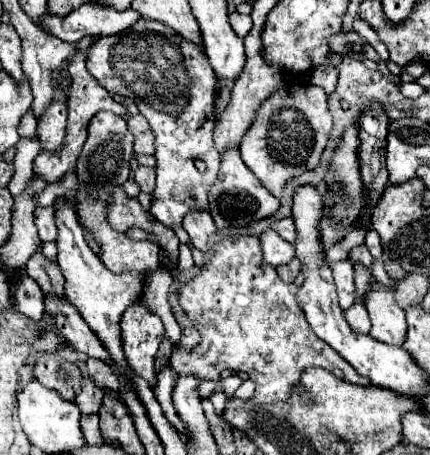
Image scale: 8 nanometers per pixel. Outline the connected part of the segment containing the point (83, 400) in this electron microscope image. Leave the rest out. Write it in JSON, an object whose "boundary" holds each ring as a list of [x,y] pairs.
{"boundary":[[[84,378],[82,392],[76,396],[76,406],[82,414],[98,414],[98,410],[102,408],[102,398],[104,396],[100,396],[100,388]]]}

